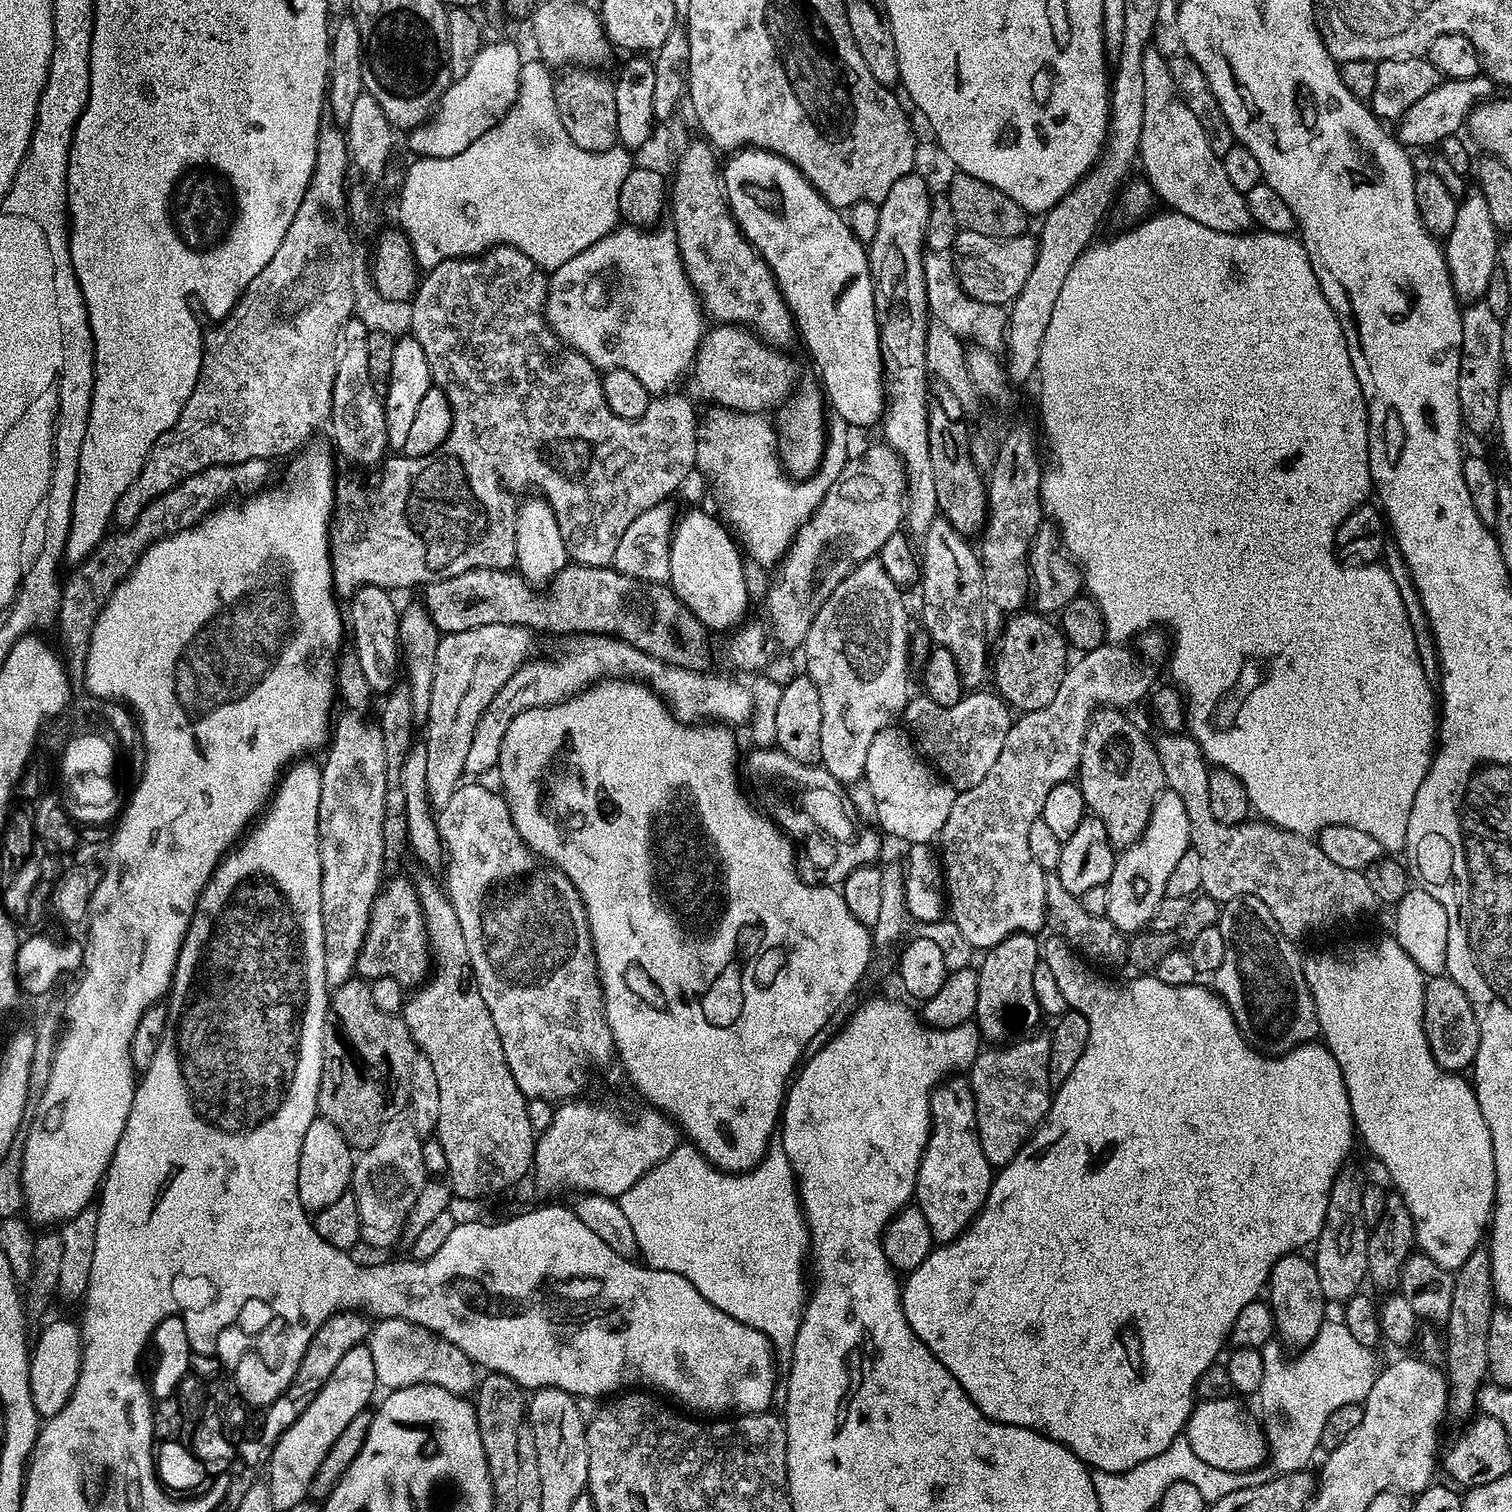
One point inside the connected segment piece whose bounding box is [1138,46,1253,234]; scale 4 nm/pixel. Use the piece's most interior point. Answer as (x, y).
(1180, 165)

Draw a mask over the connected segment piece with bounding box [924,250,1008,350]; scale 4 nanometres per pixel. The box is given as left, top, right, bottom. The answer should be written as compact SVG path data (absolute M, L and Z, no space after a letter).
M925 251L924 277L929 313L939 323L944 324L946 330L960 337L961 341L971 342L977 348L996 350L999 344L1001 347L1005 343L1008 335L1008 312L1001 305L975 300L971 294L964 291L955 271L950 267L948 252Z

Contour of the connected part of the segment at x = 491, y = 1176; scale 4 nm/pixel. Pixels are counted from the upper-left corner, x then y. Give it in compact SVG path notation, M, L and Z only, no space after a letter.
M424 876L421 880L415 881L416 893L420 899L420 905L424 911L424 925L428 931L428 946L431 955L434 957L434 967L430 972L430 979L423 986L415 989L416 997L405 999L402 1009L402 1015L406 1026L410 1030L412 1040L417 1049L434 1066L434 1074L438 1078L438 1126L434 1136L440 1140L442 1150L445 1151L448 1169L446 1179L455 1195L464 1200L480 1200L483 1196L492 1196L495 1192L500 1192L503 1188L508 1188L511 1184L516 1184L524 1175L529 1175L532 1168L532 1156L536 1153L536 1140L534 1132L532 1136L532 1116L528 1113L530 1107L529 1101L518 1090L518 1082L514 1082L514 1074L510 1074L510 1066L506 1066L506 1054L502 1054L502 1042L498 1038L498 1030L494 1030L494 1018L490 1018L490 1010L486 1010L486 1002L482 1002L482 994L476 985L476 976L470 966L470 954L466 954L466 938L462 938L462 926L458 926L458 914L454 914L454 906L448 901L448 893L443 887L440 888L431 880L430 877Z

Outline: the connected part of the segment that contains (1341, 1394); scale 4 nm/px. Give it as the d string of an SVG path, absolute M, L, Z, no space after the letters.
M1326 1320L1323 1326L1319 1328L1318 1334L1315 1335L1314 1342L1297 1353L1296 1358L1286 1358L1280 1352L1280 1348L1282 1349L1282 1346L1279 1341L1271 1340L1260 1349L1262 1354L1262 1379L1256 1398L1260 1400L1261 1406L1266 1410L1283 1410L1287 1422L1270 1444L1268 1466L1271 1466L1272 1470L1268 1471L1267 1468L1261 1466L1244 1472L1248 1480L1245 1484L1240 1484L1239 1489L1260 1486L1267 1480L1271 1480L1274 1474L1284 1475L1305 1471L1310 1466L1308 1464L1315 1452L1319 1451L1323 1427L1326 1426L1330 1414L1344 1405L1363 1403L1376 1380L1378 1363L1376 1364L1375 1351L1355 1341L1343 1321L1332 1322L1332 1320Z

